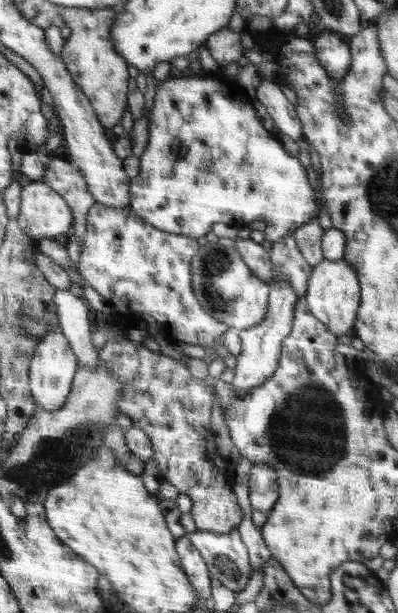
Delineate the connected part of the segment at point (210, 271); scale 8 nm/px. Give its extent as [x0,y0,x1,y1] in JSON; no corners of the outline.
[190,242,270,332]

